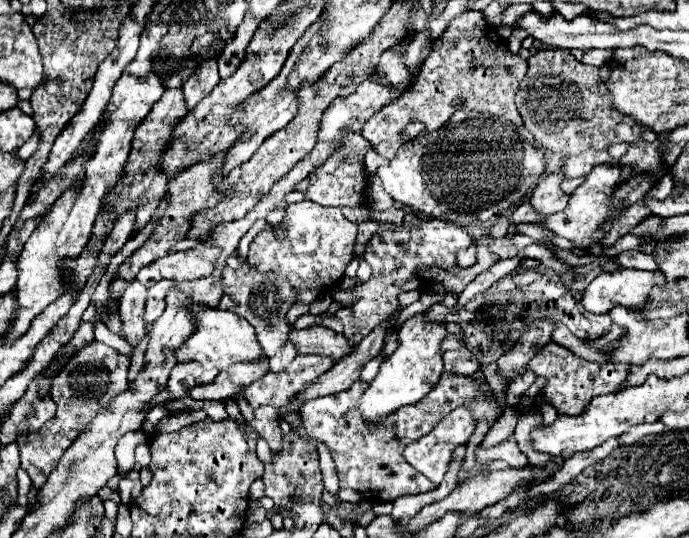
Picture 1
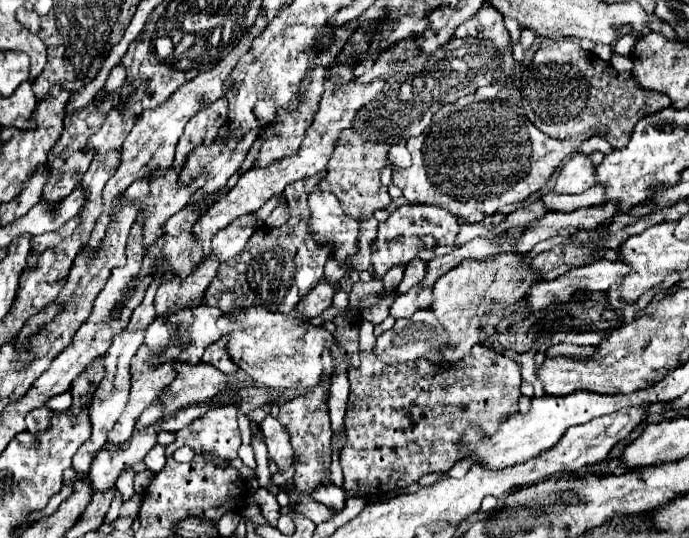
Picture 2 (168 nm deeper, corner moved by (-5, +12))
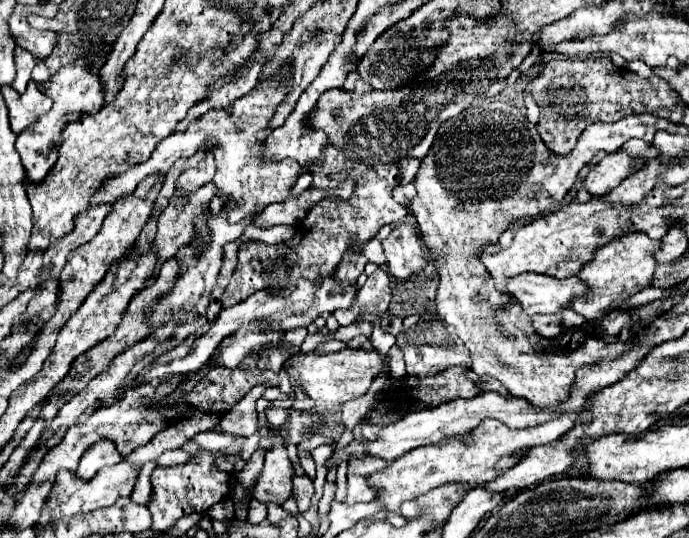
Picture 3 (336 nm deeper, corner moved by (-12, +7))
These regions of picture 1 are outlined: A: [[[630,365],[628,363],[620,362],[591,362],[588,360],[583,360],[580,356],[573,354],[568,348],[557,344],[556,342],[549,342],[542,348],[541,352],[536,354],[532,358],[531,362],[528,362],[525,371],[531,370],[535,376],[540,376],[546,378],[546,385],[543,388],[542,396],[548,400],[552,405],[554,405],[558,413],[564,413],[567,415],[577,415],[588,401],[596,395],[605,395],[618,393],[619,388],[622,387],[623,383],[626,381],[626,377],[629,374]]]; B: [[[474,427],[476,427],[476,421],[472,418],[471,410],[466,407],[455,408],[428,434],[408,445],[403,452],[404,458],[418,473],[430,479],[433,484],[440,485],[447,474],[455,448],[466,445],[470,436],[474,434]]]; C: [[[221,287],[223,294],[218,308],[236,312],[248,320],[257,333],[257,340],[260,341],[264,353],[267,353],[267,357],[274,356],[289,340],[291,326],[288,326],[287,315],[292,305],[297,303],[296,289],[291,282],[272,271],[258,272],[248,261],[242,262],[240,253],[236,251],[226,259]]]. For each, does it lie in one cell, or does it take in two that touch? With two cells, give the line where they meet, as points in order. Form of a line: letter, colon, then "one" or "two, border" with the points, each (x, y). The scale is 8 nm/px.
A: one
B: one
C: one

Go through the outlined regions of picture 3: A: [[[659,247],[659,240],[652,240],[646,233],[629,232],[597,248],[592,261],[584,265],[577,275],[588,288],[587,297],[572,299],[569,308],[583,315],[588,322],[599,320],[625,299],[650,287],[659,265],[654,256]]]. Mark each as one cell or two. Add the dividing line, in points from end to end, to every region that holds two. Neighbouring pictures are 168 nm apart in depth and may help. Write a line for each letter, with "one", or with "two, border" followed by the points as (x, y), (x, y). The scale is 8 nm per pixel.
A: one

